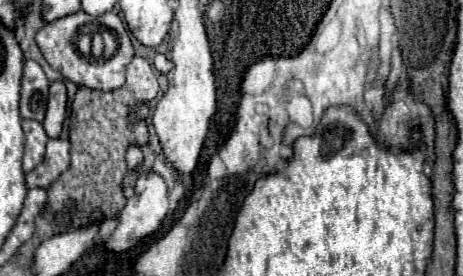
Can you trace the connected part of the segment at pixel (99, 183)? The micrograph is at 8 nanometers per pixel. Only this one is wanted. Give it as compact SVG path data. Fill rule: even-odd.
M134 56L126 70L126 82L118 90L100 92L80 86L72 102L70 114L70 168L48 188L48 202L36 218L36 240L72 232L90 222L104 222L118 216L126 198L122 192L122 178L126 176L126 148L144 146L148 142L148 126L144 120L130 122L128 112L138 102L150 102L158 94L158 80L152 66Z

